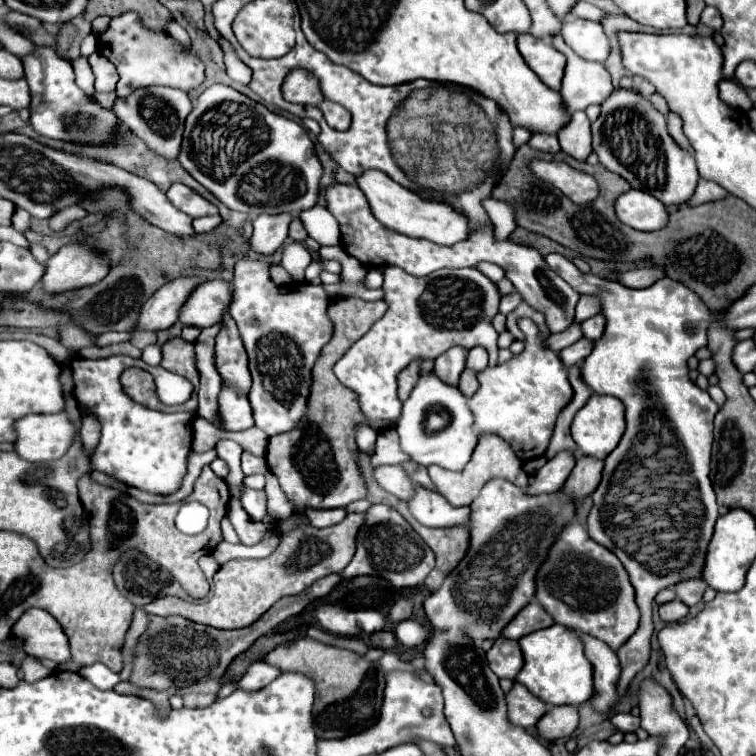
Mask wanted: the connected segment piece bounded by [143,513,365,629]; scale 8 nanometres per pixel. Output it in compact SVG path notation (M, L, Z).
M349 513L347 519L343 519L341 523L333 525L333 527L325 527L325 529L317 529L317 527L311 527L311 525L299 527L293 533L283 535L281 537L281 545L267 559L237 559L237 561L229 561L221 571L215 573L215 579L213 579L215 591L213 591L213 597L207 603L185 603L179 597L161 596L143 608L148 613L154 615L165 615L165 617L179 615L179 617L189 619L193 623L209 625L209 627L215 627L215 629L243 629L243 627L249 627L267 609L271 609L271 605L275 601L279 601L281 597L297 595L303 589L307 589L313 581L317 581L317 579L321 579L321 577L325 577L329 573L341 573L347 567L347 563L353 559L353 555L355 555L355 541L357 541L359 527L363 523L365 523L365 513Z

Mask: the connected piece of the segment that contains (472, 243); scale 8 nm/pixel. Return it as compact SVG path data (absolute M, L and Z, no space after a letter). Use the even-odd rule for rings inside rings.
M499 177L487 179L481 187L475 187L473 191L463 191L461 195L441 195L443 201L449 203L457 213L471 213L469 239L459 241L451 246L437 245L427 239L413 239L403 233L397 233L393 229L387 229L371 215L365 195L361 193L361 189L357 185L333 183L325 191L325 199L327 199L327 209L337 217L337 221L341 225L345 251L349 255L353 255L365 267L397 265L415 277L425 277L425 275L429 275L437 269L443 269L443 267L475 267L477 263L483 263L483 261L497 263L499 267L505 269L507 279L515 285L515 289L521 293L525 303L529 303L533 309L537 309L545 315L545 323L547 323L549 331L561 333L575 321L575 305L579 301L579 293L573 291L573 287L567 281L563 281L555 271L549 269L543 255L535 247L517 243L513 239L497 239L495 237L493 223L491 223L485 207L481 205L481 201L491 197L491 191L497 181L499 181Z

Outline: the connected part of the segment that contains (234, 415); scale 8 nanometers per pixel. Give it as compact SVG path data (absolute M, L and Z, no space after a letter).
M223 387L219 393L219 417L227 431L243 431L253 427L253 415L247 397L237 395L229 387Z

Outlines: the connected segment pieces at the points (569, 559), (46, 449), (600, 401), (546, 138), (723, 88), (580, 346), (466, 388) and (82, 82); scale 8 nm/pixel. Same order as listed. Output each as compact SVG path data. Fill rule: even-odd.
M577 521L565 527L559 541L551 547L547 561L539 569L535 599L553 615L555 623L597 637L615 651L639 629L641 621L635 603L635 589L625 567L617 555L595 543L587 535L587 529Z
M65 411L23 417L17 421L15 429L15 451L31 463L45 463L63 457L77 433Z
M591 395L585 407L577 411L571 435L583 455L605 459L619 443L625 431L625 405L617 397Z
M537 133L533 135L533 139L529 141L529 145L533 149L539 149L539 151L549 151L549 153L557 153L561 147L559 147L559 141L557 141L557 135L547 135L547 133Z
M723 79L723 81L719 83L719 97L721 97L727 105L731 105L731 107L735 107L735 109L741 109L741 111L753 109L753 101L749 99L745 87L741 87L741 85L739 85L737 81L733 81L733 79Z
M583 337L583 339L579 339L577 343L573 343L571 347L563 349L559 355L561 355L563 363L565 363L567 367L571 367L571 365L581 363L581 361L591 353L591 349L593 349L593 341L589 341L589 339Z
M465 369L463 373L461 373L461 379L459 379L459 387L461 387L461 391L467 395L467 397L471 397L477 389L479 389L479 381L477 381L477 373L473 371L473 369Z
M80 56L72 62L75 73L75 81L79 87L82 87L84 93L94 100L94 75L91 70L88 58Z

